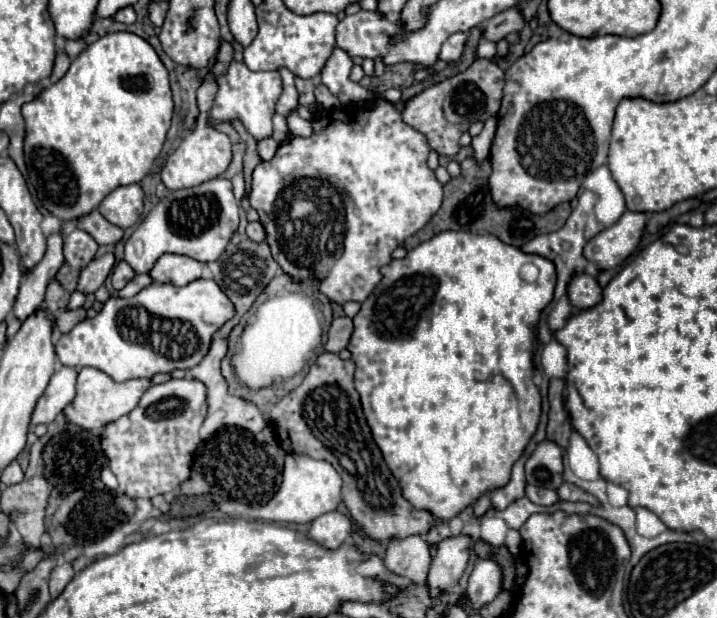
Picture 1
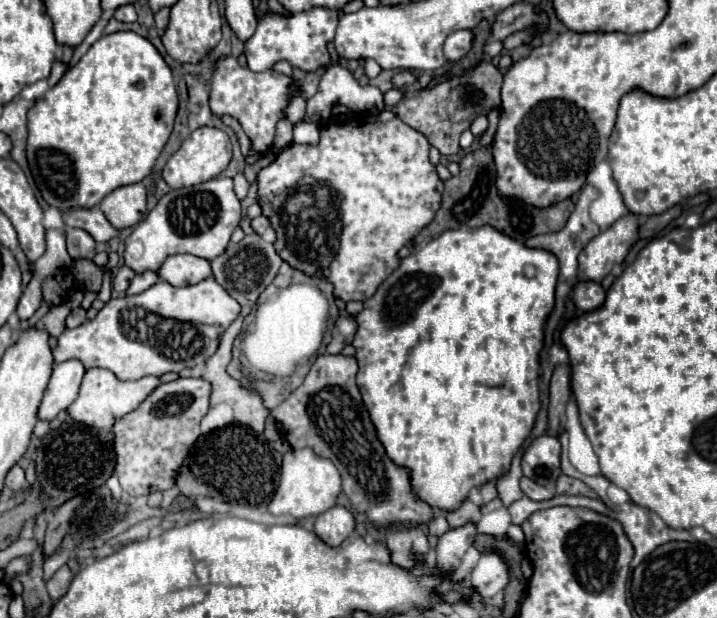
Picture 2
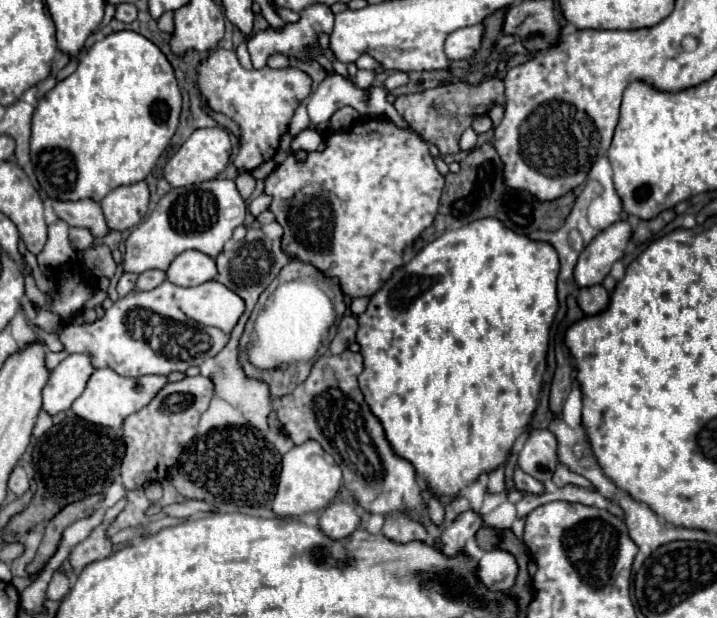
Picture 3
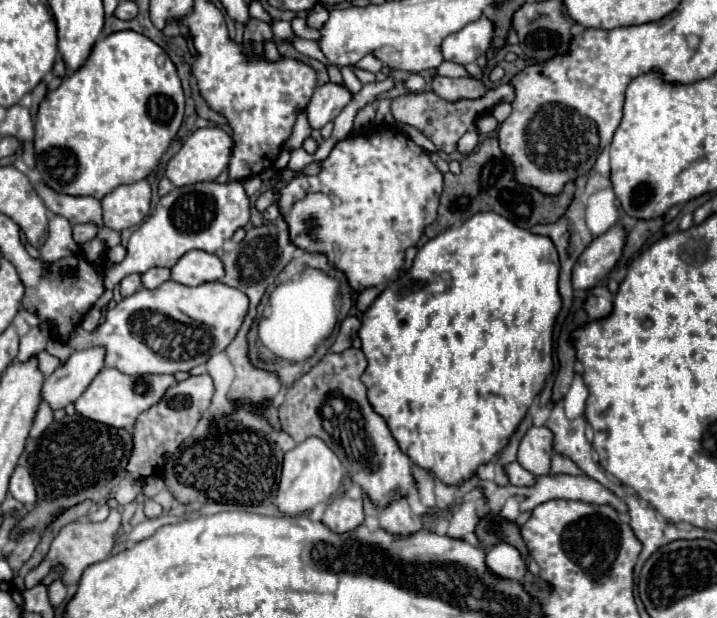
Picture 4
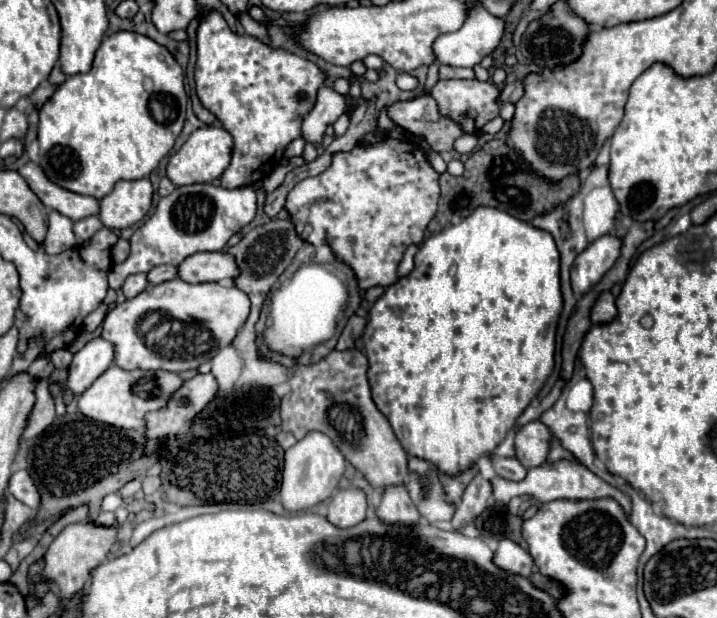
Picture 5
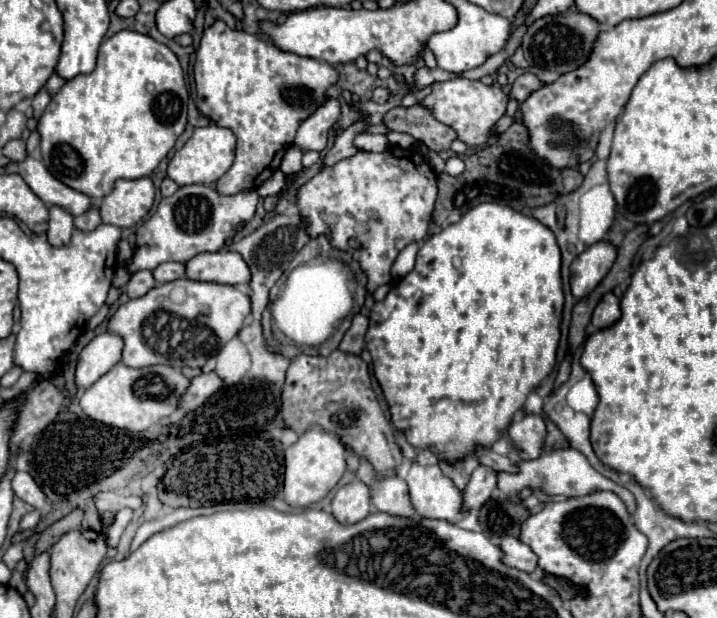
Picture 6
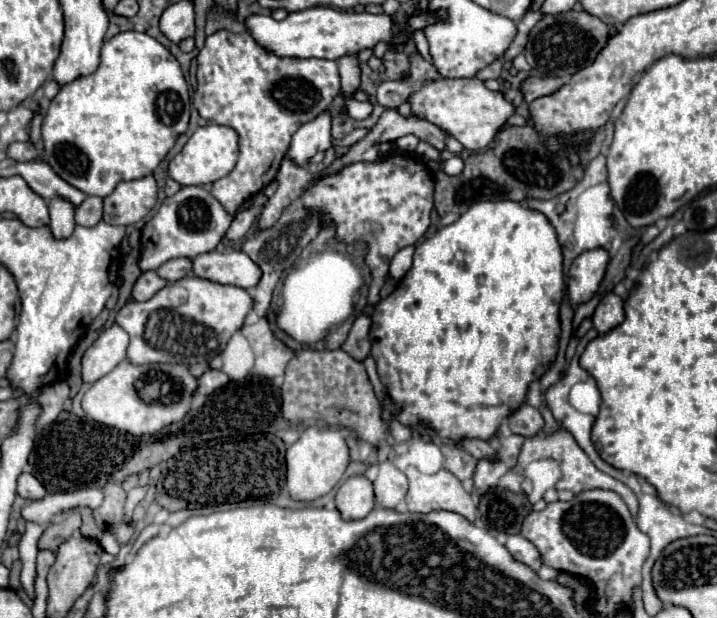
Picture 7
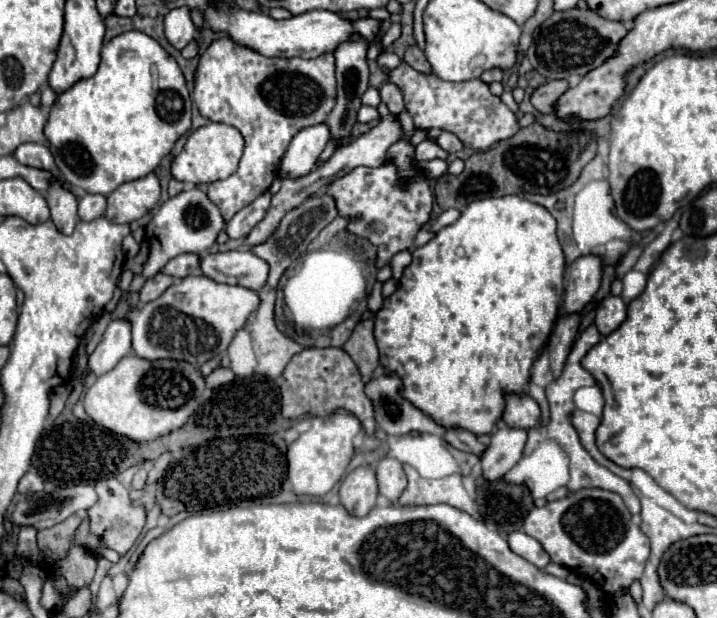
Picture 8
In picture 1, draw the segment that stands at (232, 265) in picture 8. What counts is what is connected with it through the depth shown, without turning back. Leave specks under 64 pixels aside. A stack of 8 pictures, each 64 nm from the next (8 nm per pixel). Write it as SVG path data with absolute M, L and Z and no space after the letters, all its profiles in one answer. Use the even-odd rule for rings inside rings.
M164 254L152 270L148 272L154 282L160 284L172 284L172 286L186 286L192 280L198 280L202 274L202 262L196 262L188 256L178 256L178 254Z

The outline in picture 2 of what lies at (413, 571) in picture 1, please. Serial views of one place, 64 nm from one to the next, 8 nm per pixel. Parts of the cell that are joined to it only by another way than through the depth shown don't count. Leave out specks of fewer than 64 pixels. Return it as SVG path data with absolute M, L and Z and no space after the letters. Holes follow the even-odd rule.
M420 526L388 530L386 546L390 550L392 564L396 564L404 570L412 570L414 566L424 564L426 556L428 556L426 532Z

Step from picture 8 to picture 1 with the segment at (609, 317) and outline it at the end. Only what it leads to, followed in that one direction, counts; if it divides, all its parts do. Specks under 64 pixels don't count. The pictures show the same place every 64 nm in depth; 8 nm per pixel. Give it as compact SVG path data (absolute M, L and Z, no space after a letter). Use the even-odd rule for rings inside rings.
M580 272L568 284L568 300L578 310L592 308L602 300L602 288L592 274Z

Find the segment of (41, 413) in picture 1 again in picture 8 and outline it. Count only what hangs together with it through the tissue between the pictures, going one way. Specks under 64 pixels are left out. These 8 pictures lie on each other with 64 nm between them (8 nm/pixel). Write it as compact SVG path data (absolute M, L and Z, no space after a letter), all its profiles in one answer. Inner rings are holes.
M114 320L108 324L102 340L88 356L88 368L94 376L110 372L124 356L130 354L130 324L124 320Z

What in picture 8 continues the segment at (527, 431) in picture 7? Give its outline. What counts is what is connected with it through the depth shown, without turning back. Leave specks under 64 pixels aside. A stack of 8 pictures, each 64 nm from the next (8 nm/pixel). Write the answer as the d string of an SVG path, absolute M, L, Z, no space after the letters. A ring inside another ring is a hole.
M508 394L506 396L506 410L504 410L504 416L502 420L510 426L510 428L524 428L524 430L530 430L530 428L536 428L540 424L540 408L538 404L522 394L522 396L516 396L516 394Z

